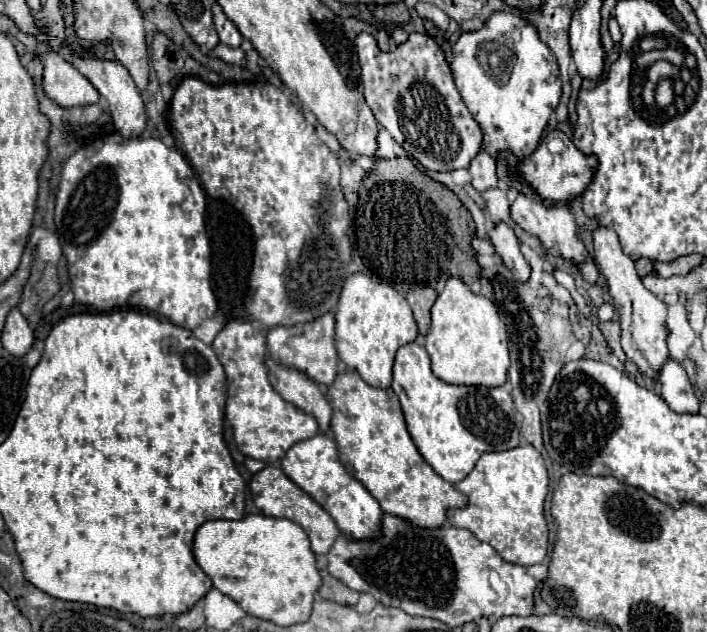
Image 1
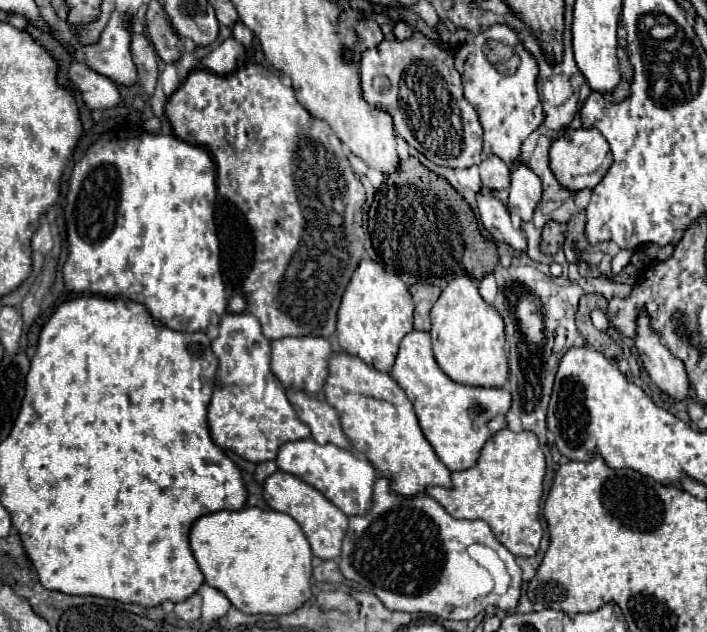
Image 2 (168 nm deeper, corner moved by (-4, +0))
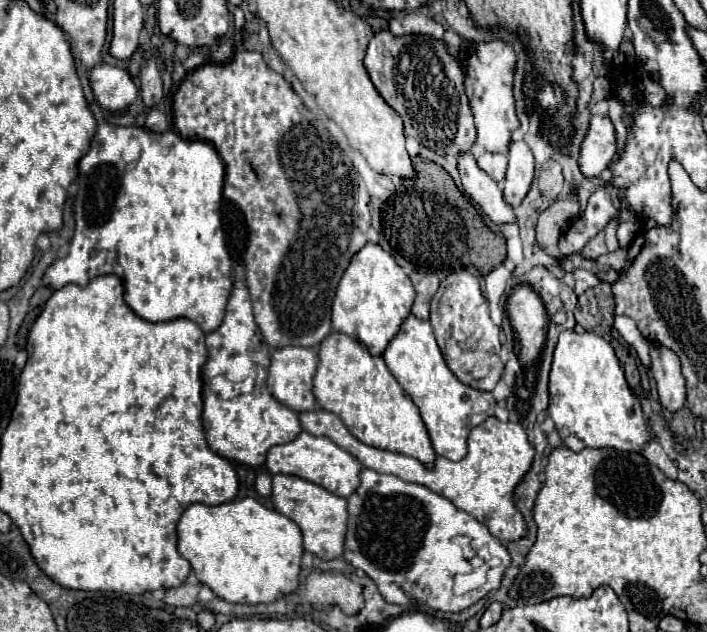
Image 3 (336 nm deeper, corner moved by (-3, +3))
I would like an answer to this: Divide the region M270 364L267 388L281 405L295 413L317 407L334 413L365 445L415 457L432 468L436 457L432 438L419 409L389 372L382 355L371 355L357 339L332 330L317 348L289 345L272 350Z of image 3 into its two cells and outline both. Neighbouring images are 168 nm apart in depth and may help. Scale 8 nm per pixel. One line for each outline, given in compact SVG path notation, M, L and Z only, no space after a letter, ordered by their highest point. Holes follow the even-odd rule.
M332 330L332 333L329 333L319 343L317 354L319 361L313 378L312 392L318 408L337 415L351 435L357 437L365 445L415 457L421 463L426 464L426 468L432 468L432 462L436 457L432 447L432 438L429 437L419 409L409 394L406 394L403 387L399 385L397 379L393 377L393 374L389 372L382 355L371 355L363 343L335 330Z
M289 345L288 347L272 350L270 354L271 365L266 379L267 388L271 395L281 405L285 405L295 413L316 411L316 399L313 396L312 389L318 361L317 348Z

